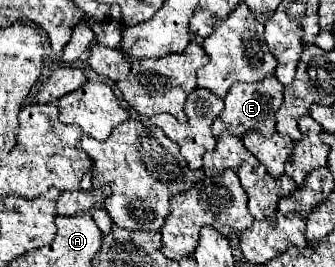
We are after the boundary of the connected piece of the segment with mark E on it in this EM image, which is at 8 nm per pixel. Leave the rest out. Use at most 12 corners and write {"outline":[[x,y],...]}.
{"outline":[[275,75],[237,83],[213,135],[275,133],[283,85]]}

